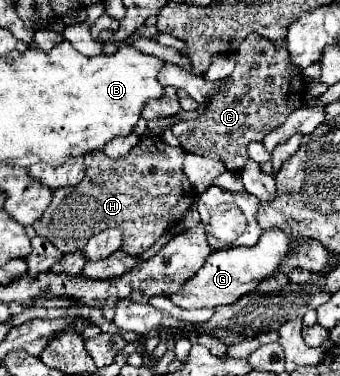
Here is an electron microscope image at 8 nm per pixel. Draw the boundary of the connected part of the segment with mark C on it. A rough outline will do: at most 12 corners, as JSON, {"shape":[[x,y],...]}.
{"shape":[[249,34],[205,114],[171,126],[231,172],[305,104],[305,78]]}

